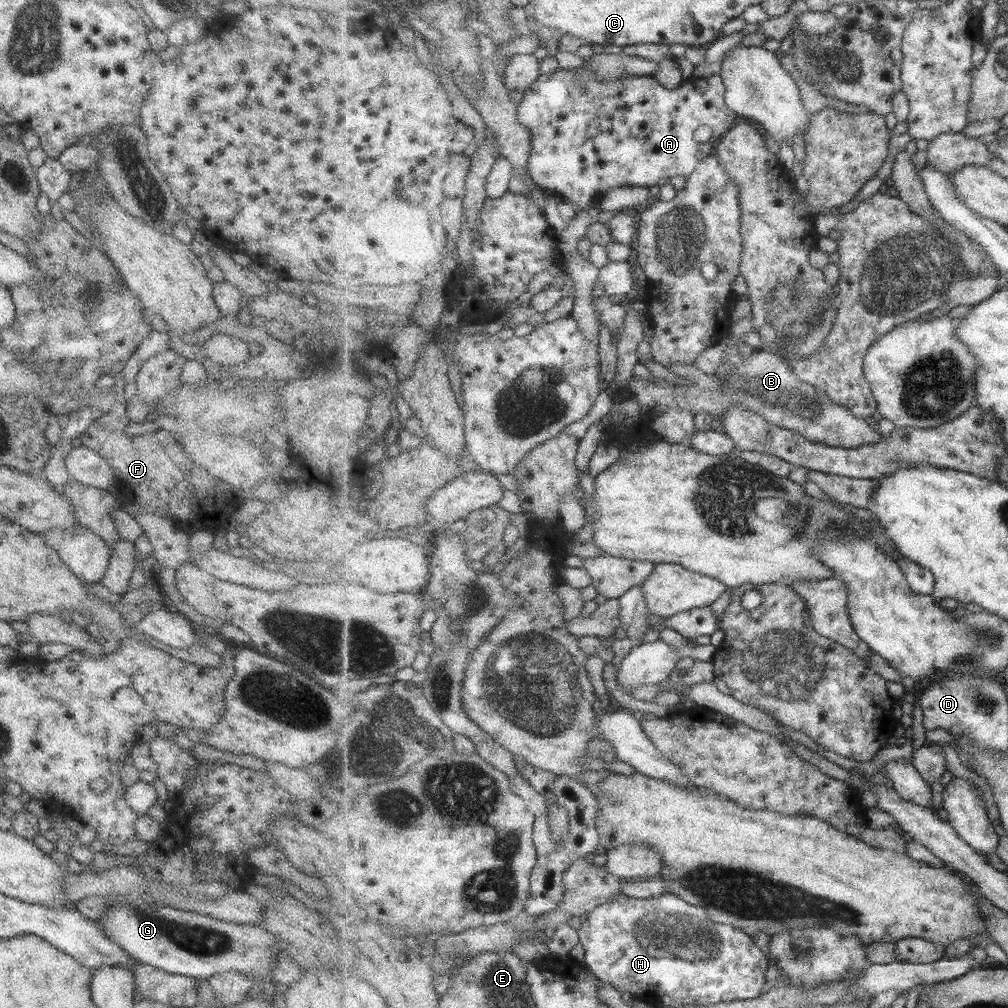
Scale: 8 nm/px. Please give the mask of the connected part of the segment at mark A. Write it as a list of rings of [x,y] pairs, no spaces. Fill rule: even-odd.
[[[558,68],[553,73],[541,75],[541,77],[526,90],[524,99],[519,103],[518,118],[519,123],[525,126],[526,130],[531,131],[533,136],[533,149],[531,149],[531,158],[528,162],[529,174],[532,180],[540,188],[548,190],[557,198],[577,204],[581,212],[583,212],[587,206],[599,203],[606,192],[613,190],[613,188],[621,188],[621,186],[650,187],[657,186],[664,178],[673,178],[673,176],[684,176],[684,178],[687,178],[692,172],[695,172],[697,166],[699,166],[707,156],[714,154],[717,144],[721,142],[723,136],[737,125],[737,118],[739,118],[739,116],[728,107],[728,103],[726,102],[726,86],[720,74],[701,81],[688,78],[681,83],[680,87],[670,89],[669,87],[663,86],[655,76],[625,74],[621,79],[599,81],[599,79],[597,79],[597,73],[595,73],[595,71],[590,71],[587,72],[587,86],[585,86],[584,90],[579,88],[579,85],[575,84],[575,75],[577,75],[575,69],[573,69],[573,71],[567,71],[561,68]],[[591,122],[599,122],[601,128],[598,128],[599,134],[589,138],[587,128],[589,128]],[[699,126],[710,127],[713,131],[711,138],[705,143],[695,140],[695,130],[697,130]]]

